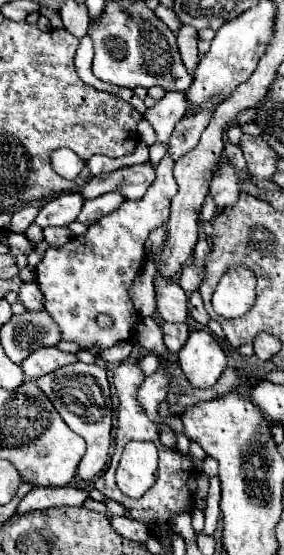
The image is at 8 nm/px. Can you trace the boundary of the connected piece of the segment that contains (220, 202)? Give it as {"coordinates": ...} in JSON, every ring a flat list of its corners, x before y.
{"coordinates":[[230,162,220,164,218,172,214,174,214,180,210,182,210,196,216,202,218,212,234,206,238,202,238,194,240,194,240,178,244,178,246,174,236,170,234,166,230,166]]}

